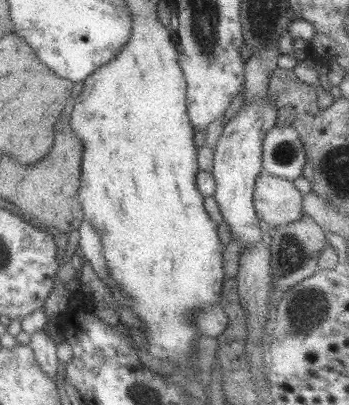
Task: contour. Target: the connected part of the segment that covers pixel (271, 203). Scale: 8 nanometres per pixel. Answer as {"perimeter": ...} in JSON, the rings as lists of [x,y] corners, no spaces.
{"perimeter":[[[259,175],[254,192],[256,215],[270,226],[287,226],[303,217],[303,194],[295,183],[271,176]]]}

